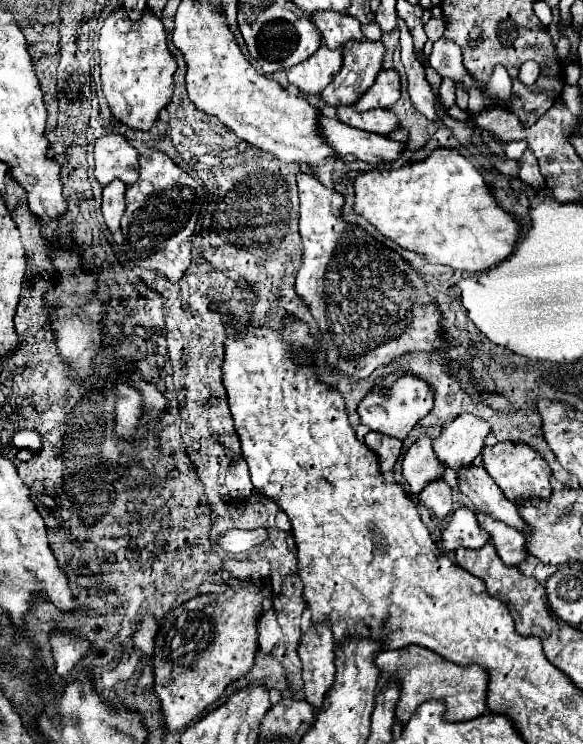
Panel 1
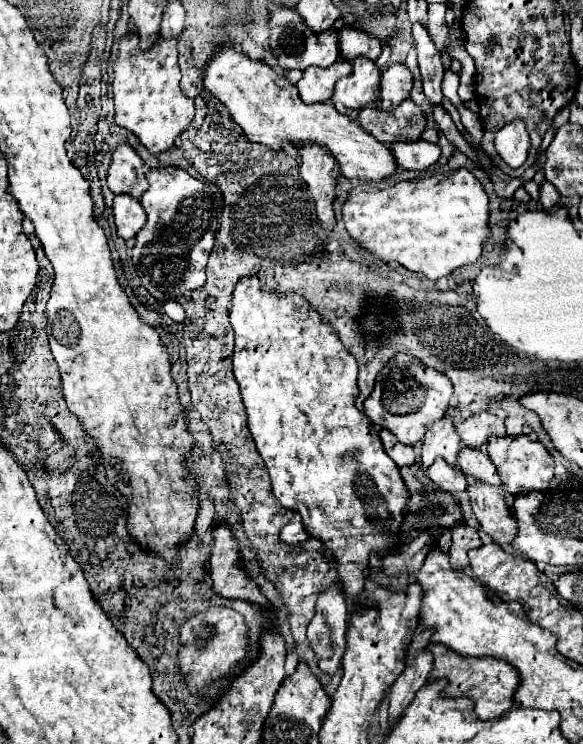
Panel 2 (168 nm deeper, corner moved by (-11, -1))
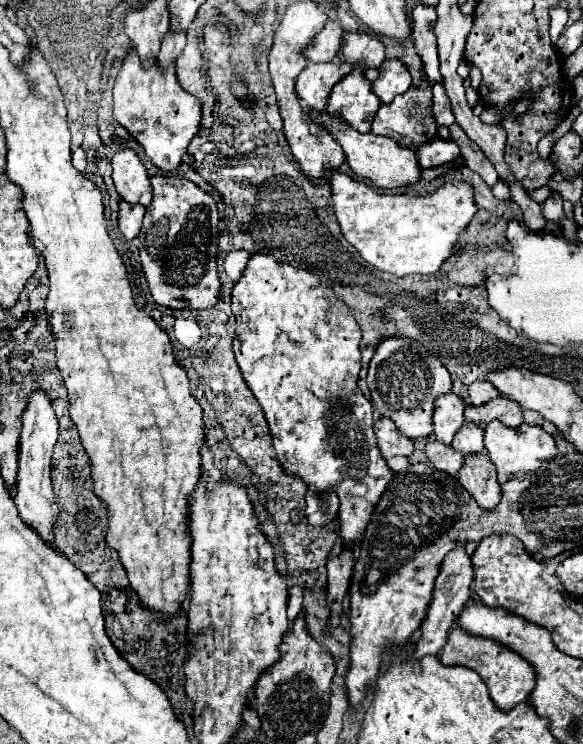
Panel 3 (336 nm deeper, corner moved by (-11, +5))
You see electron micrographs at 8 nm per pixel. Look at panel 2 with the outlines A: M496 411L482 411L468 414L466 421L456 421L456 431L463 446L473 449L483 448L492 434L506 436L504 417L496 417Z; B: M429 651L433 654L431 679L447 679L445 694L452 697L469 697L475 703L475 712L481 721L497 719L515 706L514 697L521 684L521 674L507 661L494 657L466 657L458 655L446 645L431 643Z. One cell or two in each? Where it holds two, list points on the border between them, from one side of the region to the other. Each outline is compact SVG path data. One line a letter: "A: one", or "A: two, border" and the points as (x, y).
A: one
B: one

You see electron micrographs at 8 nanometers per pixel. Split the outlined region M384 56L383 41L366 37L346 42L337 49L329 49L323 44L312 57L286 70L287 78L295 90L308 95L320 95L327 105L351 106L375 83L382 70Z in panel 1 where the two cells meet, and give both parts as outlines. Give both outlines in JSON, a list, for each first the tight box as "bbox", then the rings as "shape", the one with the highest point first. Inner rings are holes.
[{"bbox":[320,37,385,106],"shape":[[[363,37],[357,41],[346,42],[342,46],[343,59],[339,74],[333,78],[327,89],[321,92],[320,96],[327,105],[331,106],[351,106],[357,99],[369,91],[375,80],[382,70],[382,63],[385,56],[385,45],[381,40],[369,40]]]},{"bbox":[286,44,342,95],"shape":[[[323,44],[312,57],[286,70],[288,81],[299,92],[320,95],[339,74],[342,59],[342,47],[329,49]]]}]

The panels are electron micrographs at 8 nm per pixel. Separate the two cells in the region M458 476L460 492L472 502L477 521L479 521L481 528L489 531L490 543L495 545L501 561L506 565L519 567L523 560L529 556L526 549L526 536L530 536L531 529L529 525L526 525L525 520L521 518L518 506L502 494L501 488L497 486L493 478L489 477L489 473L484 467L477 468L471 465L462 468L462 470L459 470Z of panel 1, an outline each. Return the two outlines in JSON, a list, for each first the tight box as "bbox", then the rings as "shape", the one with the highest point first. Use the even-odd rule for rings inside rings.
[{"bbox":[458,466,531,536],"shape":[[[468,466],[458,472],[458,487],[460,492],[472,502],[476,513],[483,513],[487,517],[505,522],[518,532],[530,536],[531,529],[521,518],[518,506],[510,502],[502,494],[493,478],[484,467]]]},{"bbox":[476,513,529,567],"shape":[[[476,513],[476,515],[481,528],[489,531],[490,543],[495,545],[501,561],[506,565],[519,567],[523,560],[529,556],[526,549],[526,534],[518,532],[505,522],[487,517],[483,513]]]}]

